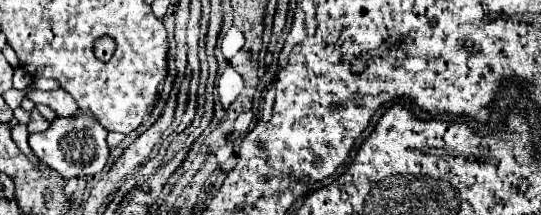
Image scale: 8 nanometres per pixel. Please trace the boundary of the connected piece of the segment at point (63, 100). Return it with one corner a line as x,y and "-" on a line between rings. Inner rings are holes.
34,90
34,92
28,94
28,98
34,104
46,104
46,106
50,106
58,116
70,116
70,114
76,114
76,110
78,110
74,98
70,94
66,94
64,90
52,90
52,92

